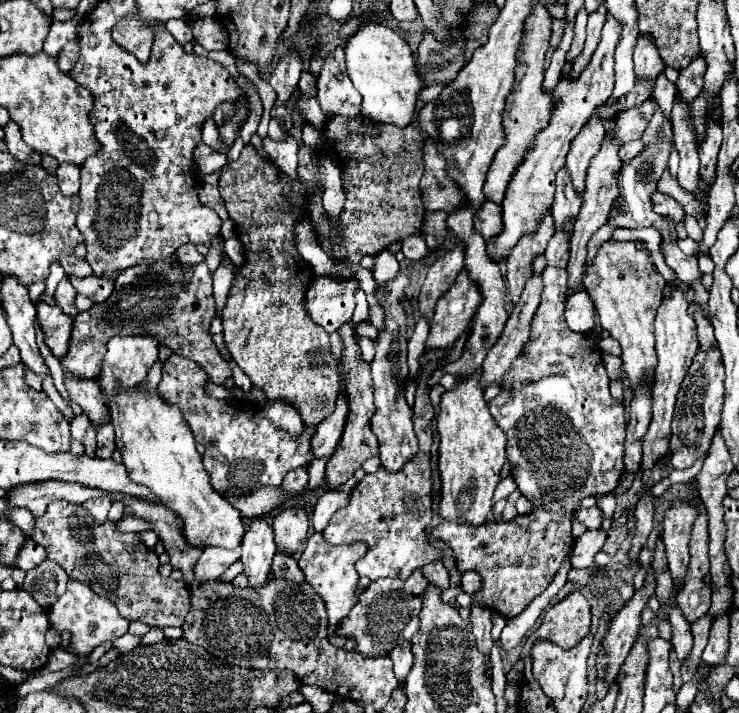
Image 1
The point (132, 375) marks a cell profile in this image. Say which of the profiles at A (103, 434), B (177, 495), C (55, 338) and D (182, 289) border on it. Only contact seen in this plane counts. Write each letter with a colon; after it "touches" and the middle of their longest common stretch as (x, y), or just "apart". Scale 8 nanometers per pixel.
A: apart
B: touches (121, 390)
C: apart
D: touches (123, 336)

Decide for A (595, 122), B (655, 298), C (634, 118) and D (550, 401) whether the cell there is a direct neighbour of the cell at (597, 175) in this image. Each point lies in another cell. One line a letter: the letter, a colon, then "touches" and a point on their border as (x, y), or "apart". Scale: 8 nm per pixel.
A: touches (591, 160)
B: touches (582, 283)
C: touches (617, 139)
D: touches (569, 254)

